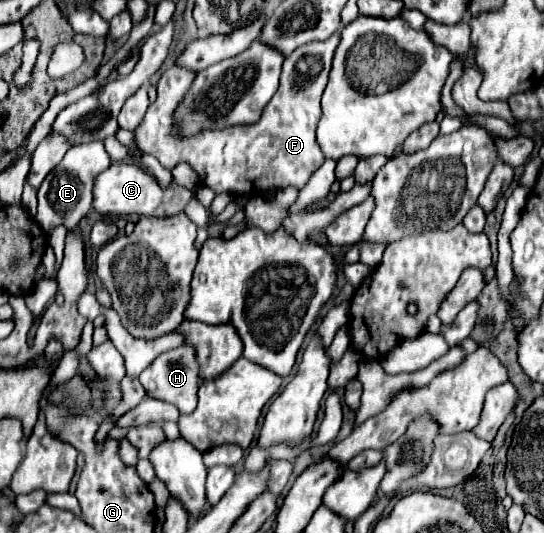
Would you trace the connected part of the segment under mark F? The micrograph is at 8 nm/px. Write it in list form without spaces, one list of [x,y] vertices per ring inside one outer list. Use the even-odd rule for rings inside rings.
[[[335,32],[327,42],[309,42],[307,46],[301,46],[285,58],[283,62],[283,72],[281,72],[281,84],[277,94],[271,98],[271,102],[265,106],[261,120],[257,124],[245,124],[245,126],[229,126],[223,130],[203,130],[197,136],[191,138],[177,138],[171,130],[173,126],[173,110],[181,102],[181,98],[187,92],[187,86],[191,86],[195,72],[171,66],[169,70],[163,72],[159,84],[157,84],[157,100],[149,106],[143,122],[133,130],[133,138],[137,148],[143,152],[155,156],[163,168],[175,168],[179,162],[187,162],[199,176],[199,184],[211,188],[215,194],[221,192],[231,192],[233,196],[241,198],[253,198],[253,196],[263,196],[269,190],[279,190],[287,186],[303,188],[307,184],[307,178],[325,162],[325,156],[315,140],[315,128],[321,118],[321,94],[327,86],[327,76],[331,70],[331,58],[333,52],[339,44],[339,32]]]

